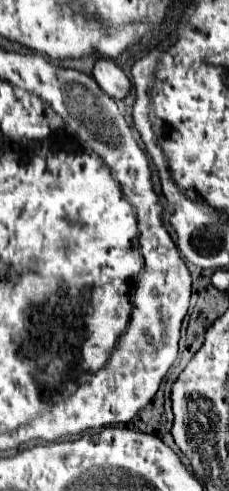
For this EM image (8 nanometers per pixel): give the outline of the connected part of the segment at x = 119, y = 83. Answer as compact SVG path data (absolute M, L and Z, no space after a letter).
M98 61L94 65L94 79L100 85L100 89L112 97L112 99L126 99L130 95L130 79L124 75L120 67L116 67L112 61Z

